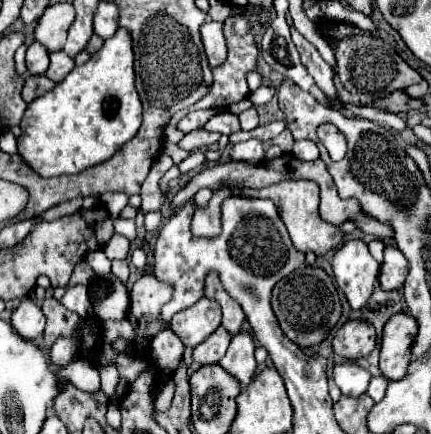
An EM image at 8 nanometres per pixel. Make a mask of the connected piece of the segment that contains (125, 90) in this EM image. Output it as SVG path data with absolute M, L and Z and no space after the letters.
M126 29L106 39L88 63L74 67L50 93L34 99L22 121L18 155L42 177L74 175L110 159L142 123L142 103L134 87L134 53Z

